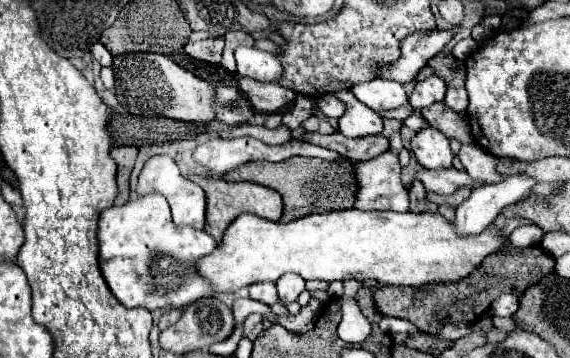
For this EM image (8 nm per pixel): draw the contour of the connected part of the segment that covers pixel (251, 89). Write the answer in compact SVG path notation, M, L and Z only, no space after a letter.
M236 76L236 80L238 80L238 88L242 90L242 94L260 113L274 114L296 98L296 92L276 82L256 82L248 78L240 78L240 76Z

